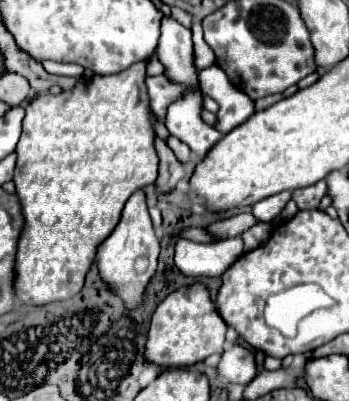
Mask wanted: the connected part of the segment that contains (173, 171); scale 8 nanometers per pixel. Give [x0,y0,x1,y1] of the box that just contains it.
[154,139,186,191]

